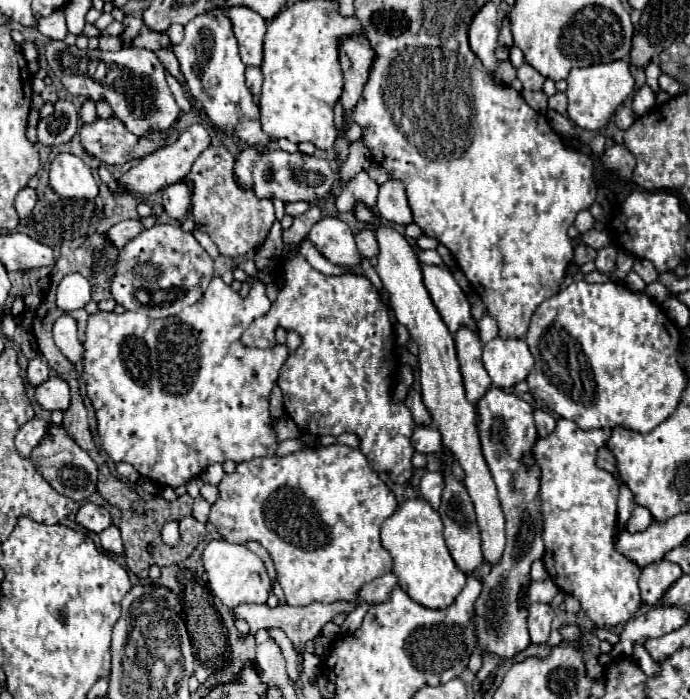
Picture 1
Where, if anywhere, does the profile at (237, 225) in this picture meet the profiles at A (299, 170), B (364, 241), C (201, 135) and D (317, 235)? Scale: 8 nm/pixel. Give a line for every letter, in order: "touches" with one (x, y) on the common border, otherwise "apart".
A: touches (234, 174)
B: apart
C: touches (195, 161)
D: apart

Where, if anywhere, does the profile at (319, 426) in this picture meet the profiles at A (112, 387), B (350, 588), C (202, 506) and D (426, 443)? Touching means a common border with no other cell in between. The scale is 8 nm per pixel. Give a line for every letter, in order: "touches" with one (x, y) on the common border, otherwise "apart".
A: touches (281, 367)
B: touches (367, 460)
C: apart
D: touches (410, 439)

